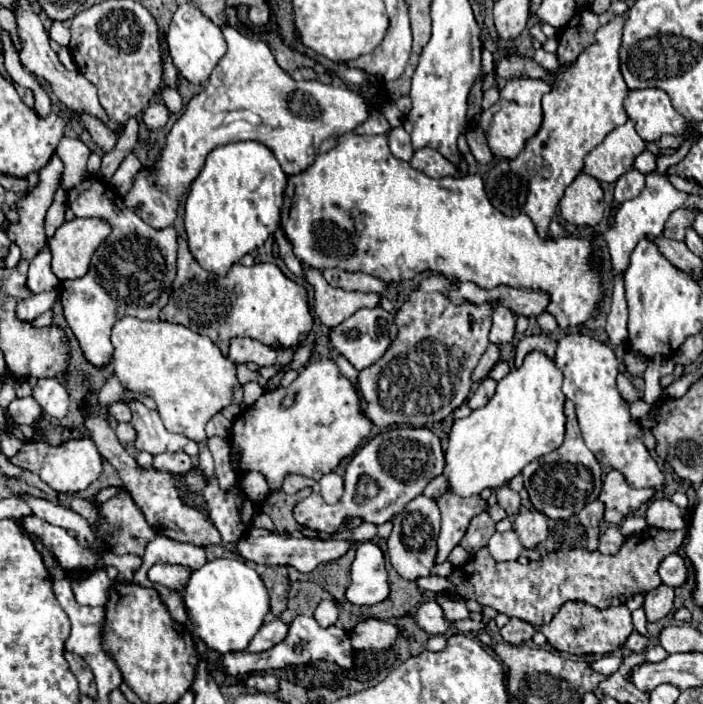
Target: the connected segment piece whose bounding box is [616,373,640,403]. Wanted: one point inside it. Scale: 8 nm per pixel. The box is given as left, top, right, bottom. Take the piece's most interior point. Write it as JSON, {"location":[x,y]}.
{"location":[627,390]}

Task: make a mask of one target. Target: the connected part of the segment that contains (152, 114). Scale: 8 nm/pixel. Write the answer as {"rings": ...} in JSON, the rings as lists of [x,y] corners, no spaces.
{"rings":[[[152,101],[146,111],[142,113],[142,121],[146,123],[146,129],[148,131],[156,131],[156,129],[162,129],[168,121],[168,115],[170,111],[166,109],[164,103],[158,103],[158,101]]]}

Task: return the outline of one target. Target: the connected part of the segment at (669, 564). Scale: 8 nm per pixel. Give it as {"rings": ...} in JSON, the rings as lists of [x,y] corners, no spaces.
{"rings":[[[672,553],[672,555],[664,557],[662,563],[658,565],[658,575],[660,575],[664,585],[670,585],[670,587],[682,585],[686,581],[684,559],[678,553]]]}

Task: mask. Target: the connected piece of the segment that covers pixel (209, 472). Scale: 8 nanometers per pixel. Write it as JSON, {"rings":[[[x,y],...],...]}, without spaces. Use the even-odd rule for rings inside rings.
{"rings":[[[202,445],[202,449],[199,452],[199,464],[198,467],[202,469],[202,472],[208,479],[212,479],[215,476],[215,464],[212,458],[212,455],[204,445]],[[206,451],[206,453],[204,453]]]}

